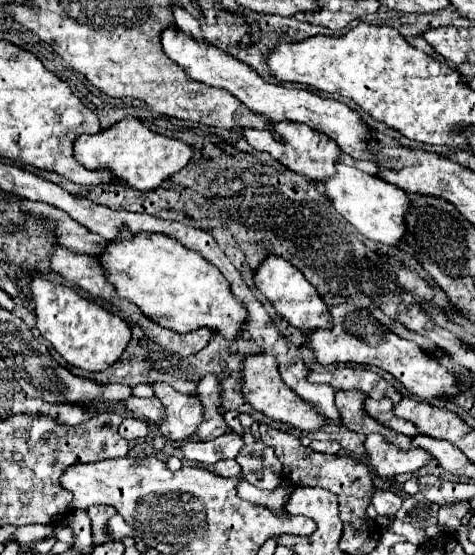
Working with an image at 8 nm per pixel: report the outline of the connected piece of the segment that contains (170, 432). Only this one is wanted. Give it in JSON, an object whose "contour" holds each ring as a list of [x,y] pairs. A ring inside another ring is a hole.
{"contour":[[[153,384],[155,396],[165,404],[165,420],[161,424],[161,434],[169,440],[183,442],[191,438],[203,420],[203,408],[197,396],[187,396],[173,390],[169,384]]]}

